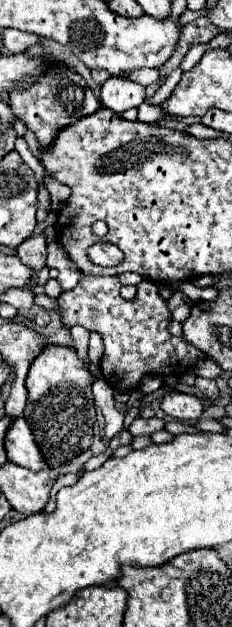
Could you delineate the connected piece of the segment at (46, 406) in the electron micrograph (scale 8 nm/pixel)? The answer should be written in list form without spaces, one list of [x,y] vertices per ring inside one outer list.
[[[51,345],[35,357],[27,375],[27,407],[25,421],[31,427],[35,443],[39,445],[49,467],[61,467],[75,459],[93,443],[95,403],[93,403],[93,377],[87,367],[77,359],[77,353],[65,345]]]

